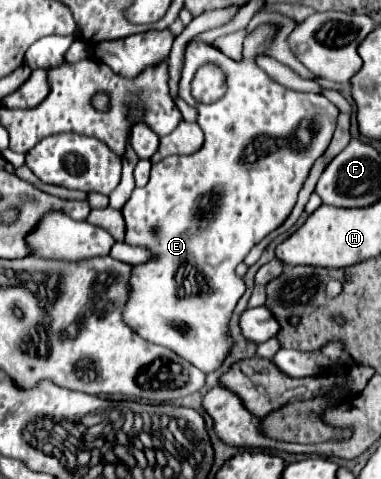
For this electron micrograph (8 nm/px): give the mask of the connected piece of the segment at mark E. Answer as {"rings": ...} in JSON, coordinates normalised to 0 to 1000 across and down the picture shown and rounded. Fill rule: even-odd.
{"rings":[[[685,50],[675,54],[648,79],[643,79],[643,96],[638,96],[638,121],[633,125],[606,125],[601,117],[580,113],[580,104],[570,104],[564,96],[543,92],[543,88],[528,88],[528,84],[507,84],[496,96],[491,96],[491,109],[486,109],[486,138],[480,138],[480,159],[475,159],[475,171],[470,171],[470,200],[486,205],[491,217],[501,221],[517,221],[522,230],[522,246],[517,246],[517,259],[528,263],[528,271],[538,276],[538,301],[522,317],[512,322],[496,322],[496,326],[444,326],[433,334],[423,334],[417,342],[402,342],[396,351],[396,372],[391,380],[375,388],[375,392],[354,392],[344,413],[328,422],[328,430],[318,434],[318,447],[328,455],[328,472],[333,472],[333,484],[328,484],[328,505],[344,509],[344,514],[386,514],[402,530],[407,530],[407,543],[396,547],[381,547],[381,551],[365,551],[365,555],[349,555],[349,572],[344,572],[344,585],[339,585],[339,630],[333,630],[333,643],[323,651],[333,676],[365,693],[365,701],[375,701],[381,710],[402,714],[402,718],[417,718],[417,722],[433,722],[433,727],[449,727],[459,731],[470,743],[480,743],[486,752],[496,752],[507,764],[517,764],[522,772],[533,772],[538,781],[543,777],[564,777],[585,756],[591,747],[606,739],[617,714],[612,706],[601,701],[601,668],[606,668],[606,656],[627,630],[627,622],[643,614],[643,589],[633,576],[617,572],[617,555],[627,547],[638,547],[638,539],[648,534],[648,526],[680,505],[690,501],[706,484],[717,484],[722,476],[732,476],[748,455],[764,447],[769,430],[774,430],[774,418],[780,418],[780,405],[785,405],[785,392],[795,388],[801,372],[806,372],[806,359],[816,355],[816,342],[853,317],[858,301],[869,296],[869,284],[879,276],[879,259],[885,259],[885,242],[890,242],[890,225],[879,217],[869,217],[853,200],[837,200],[837,196],[806,196],[806,192],[774,192],[774,188],[759,188],[759,184],[743,184],[732,171],[711,167],[669,129],[669,121],[680,113],[701,113],[706,104],[706,92],[722,75],[722,54],[711,50]],[[538,129],[554,129],[554,134],[570,134],[585,142],[591,159],[596,159],[596,196],[559,213],[559,217],[517,217],[501,200],[501,167],[507,167],[507,154],[517,150],[522,138],[533,138]]]}

